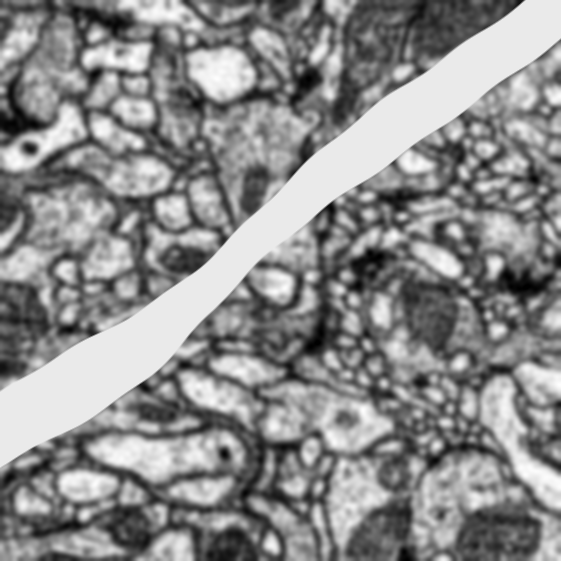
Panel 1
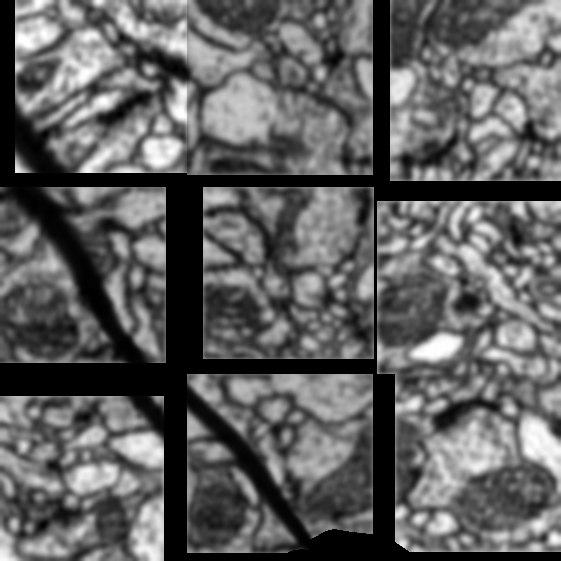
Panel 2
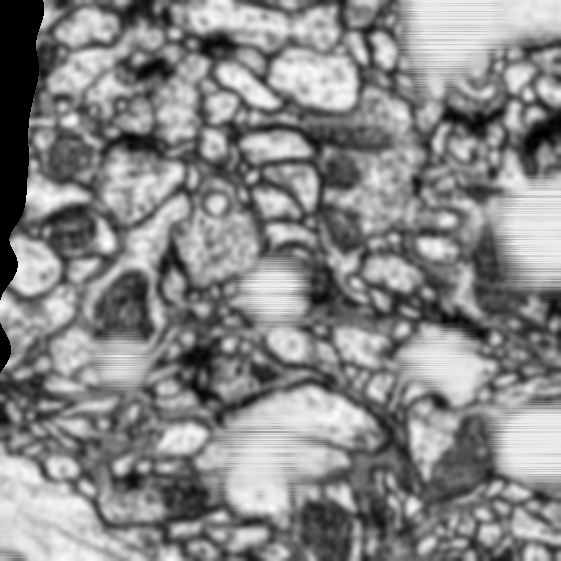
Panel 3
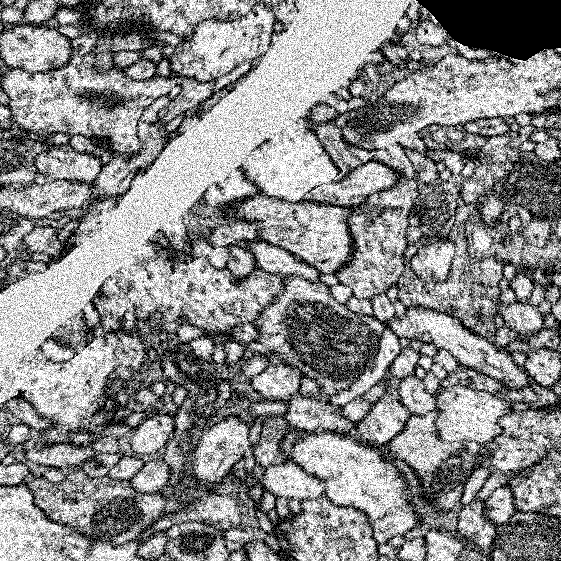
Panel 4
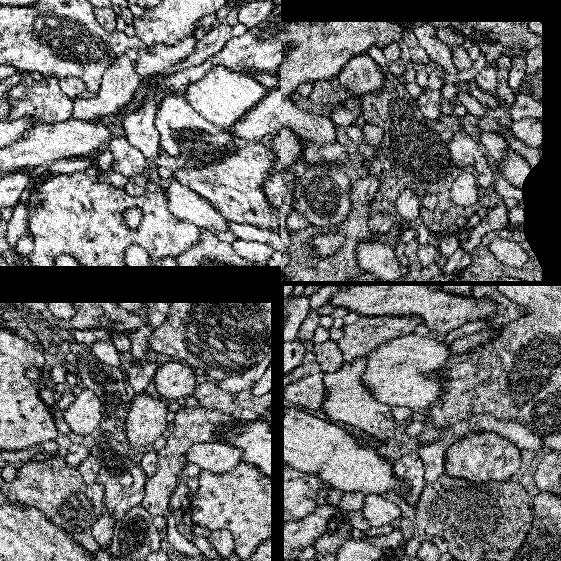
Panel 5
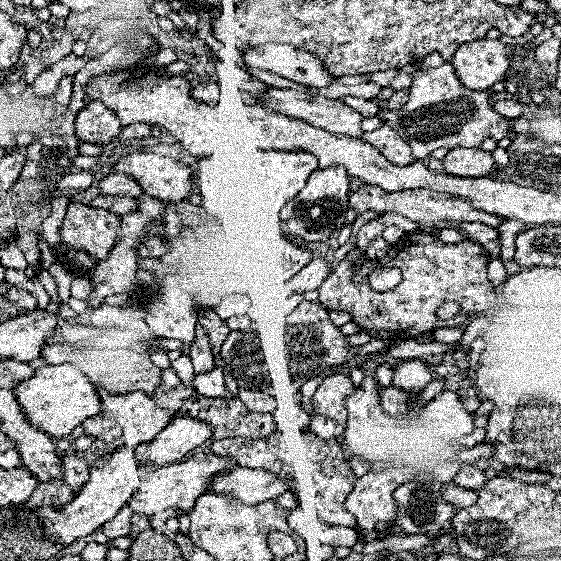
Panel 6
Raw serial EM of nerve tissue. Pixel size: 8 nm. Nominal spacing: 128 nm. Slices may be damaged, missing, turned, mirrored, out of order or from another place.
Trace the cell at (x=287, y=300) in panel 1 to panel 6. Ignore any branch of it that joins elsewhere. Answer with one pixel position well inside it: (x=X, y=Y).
(x=22, y=339)

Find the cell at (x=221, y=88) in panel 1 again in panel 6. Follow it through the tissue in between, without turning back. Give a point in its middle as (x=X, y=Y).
(x=274, y=177)

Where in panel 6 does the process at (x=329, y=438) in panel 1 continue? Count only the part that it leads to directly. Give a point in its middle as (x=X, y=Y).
(x=56, y=399)

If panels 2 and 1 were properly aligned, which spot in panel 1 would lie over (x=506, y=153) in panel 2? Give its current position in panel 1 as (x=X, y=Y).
(x=524, y=193)

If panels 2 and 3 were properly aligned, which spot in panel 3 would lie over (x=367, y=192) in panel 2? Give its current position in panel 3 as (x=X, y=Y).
(x=405, y=169)

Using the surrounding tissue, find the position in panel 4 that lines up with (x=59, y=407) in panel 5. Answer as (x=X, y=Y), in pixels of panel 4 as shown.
(x=138, y=413)

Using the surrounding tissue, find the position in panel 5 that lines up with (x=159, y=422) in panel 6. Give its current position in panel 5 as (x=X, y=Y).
(x=344, y=379)

